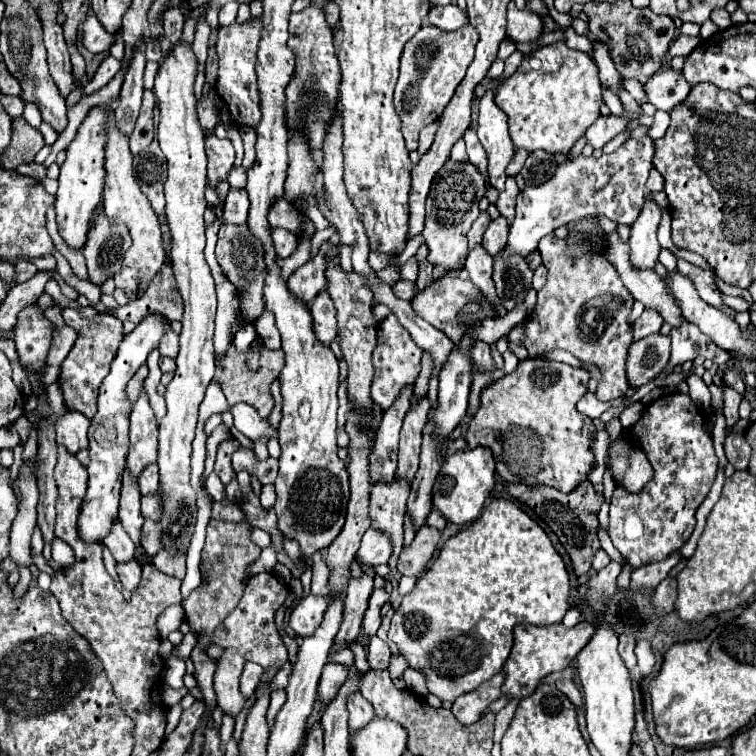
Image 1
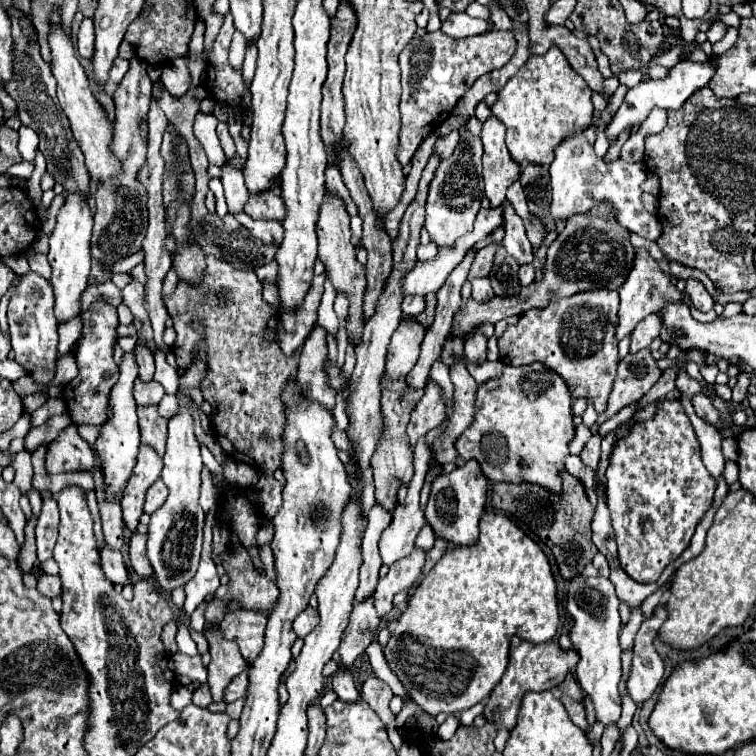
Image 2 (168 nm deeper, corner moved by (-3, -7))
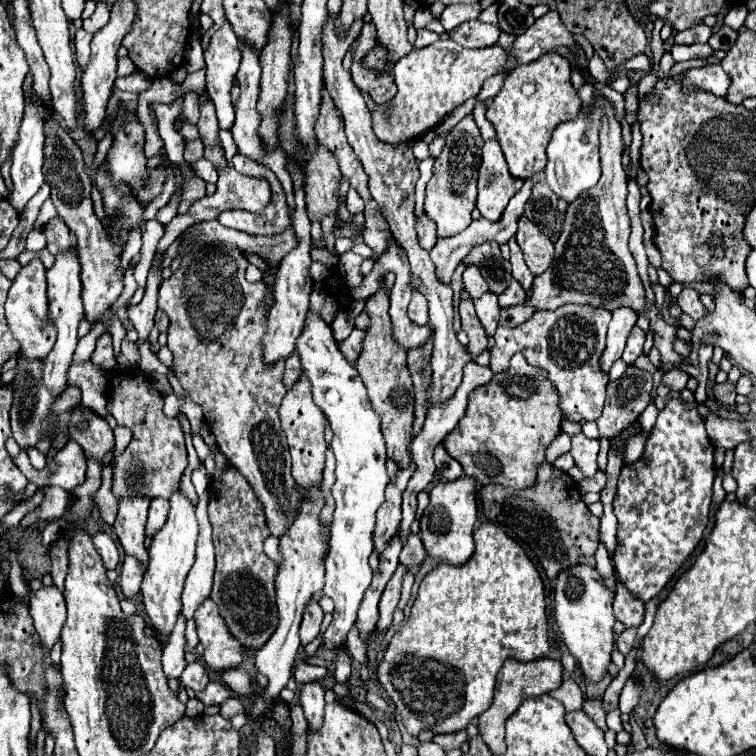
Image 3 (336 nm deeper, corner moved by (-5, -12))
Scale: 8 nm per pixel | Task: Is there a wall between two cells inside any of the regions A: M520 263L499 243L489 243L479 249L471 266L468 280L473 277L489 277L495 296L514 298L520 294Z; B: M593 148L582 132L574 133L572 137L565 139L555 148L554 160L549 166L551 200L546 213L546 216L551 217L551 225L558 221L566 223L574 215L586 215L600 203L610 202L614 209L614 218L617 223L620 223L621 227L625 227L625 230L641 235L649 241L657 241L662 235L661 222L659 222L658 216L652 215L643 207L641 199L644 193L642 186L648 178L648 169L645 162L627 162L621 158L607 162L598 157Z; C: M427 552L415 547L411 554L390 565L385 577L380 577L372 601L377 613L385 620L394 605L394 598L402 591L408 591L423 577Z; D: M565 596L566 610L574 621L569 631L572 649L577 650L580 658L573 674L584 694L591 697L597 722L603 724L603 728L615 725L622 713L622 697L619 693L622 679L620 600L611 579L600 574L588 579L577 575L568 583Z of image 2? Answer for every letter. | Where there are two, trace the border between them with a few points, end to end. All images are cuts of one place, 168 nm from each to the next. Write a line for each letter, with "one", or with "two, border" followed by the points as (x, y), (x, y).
A: two, border (499, 245), (492, 260), (488, 276)
B: one
C: one
D: one

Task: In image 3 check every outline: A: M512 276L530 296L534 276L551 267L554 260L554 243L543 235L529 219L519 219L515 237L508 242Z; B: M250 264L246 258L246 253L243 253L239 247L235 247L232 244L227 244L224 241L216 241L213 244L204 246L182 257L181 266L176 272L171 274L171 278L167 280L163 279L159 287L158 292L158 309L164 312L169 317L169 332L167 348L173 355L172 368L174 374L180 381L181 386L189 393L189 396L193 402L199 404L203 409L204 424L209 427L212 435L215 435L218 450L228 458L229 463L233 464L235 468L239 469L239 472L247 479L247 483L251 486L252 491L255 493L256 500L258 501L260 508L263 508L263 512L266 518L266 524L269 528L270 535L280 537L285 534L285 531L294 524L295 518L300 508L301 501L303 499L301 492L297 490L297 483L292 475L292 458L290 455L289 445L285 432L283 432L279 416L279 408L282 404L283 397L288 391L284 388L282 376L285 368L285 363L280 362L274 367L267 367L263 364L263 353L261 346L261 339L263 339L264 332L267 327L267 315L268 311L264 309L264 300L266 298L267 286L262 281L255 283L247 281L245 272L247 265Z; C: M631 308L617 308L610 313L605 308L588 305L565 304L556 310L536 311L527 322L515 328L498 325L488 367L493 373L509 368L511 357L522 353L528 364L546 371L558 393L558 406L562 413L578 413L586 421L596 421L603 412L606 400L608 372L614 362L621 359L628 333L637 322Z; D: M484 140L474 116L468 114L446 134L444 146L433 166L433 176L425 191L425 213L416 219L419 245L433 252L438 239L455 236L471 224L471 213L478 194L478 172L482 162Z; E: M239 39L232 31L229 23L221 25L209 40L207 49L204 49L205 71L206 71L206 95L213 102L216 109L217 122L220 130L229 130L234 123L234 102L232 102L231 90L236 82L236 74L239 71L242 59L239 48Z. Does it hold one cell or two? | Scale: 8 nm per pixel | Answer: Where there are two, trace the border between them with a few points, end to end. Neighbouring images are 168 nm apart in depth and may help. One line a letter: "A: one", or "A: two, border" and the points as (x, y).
A: two, border (514, 237), (516, 244), (522, 251), (526, 267), (534, 275)
B: one
C: two, border (612, 313), (607, 325), (605, 343), (598, 357), (599, 369), (607, 374)
D: two, border (425, 212), (435, 225), (438, 238)
E: one

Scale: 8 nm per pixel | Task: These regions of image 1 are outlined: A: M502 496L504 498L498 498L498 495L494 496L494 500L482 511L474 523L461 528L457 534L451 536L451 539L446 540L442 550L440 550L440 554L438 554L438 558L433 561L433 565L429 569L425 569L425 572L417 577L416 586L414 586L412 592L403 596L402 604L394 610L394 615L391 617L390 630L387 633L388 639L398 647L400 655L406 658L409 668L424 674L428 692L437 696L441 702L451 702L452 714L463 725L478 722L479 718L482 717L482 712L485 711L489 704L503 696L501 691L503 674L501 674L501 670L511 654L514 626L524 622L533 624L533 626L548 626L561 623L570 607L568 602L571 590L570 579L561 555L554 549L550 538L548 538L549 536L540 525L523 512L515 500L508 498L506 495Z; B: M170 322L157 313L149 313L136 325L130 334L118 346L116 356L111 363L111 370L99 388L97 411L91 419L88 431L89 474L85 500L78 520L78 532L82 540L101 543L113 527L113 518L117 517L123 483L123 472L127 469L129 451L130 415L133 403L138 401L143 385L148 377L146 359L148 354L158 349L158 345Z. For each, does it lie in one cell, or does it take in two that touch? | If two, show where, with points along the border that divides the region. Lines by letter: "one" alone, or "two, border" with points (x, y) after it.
A: two, border (500, 673), (496, 673), (470, 691), (462, 693), (452, 703)
B: two, border (145, 363), (131, 376), (125, 387), (127, 397), (132, 403)

